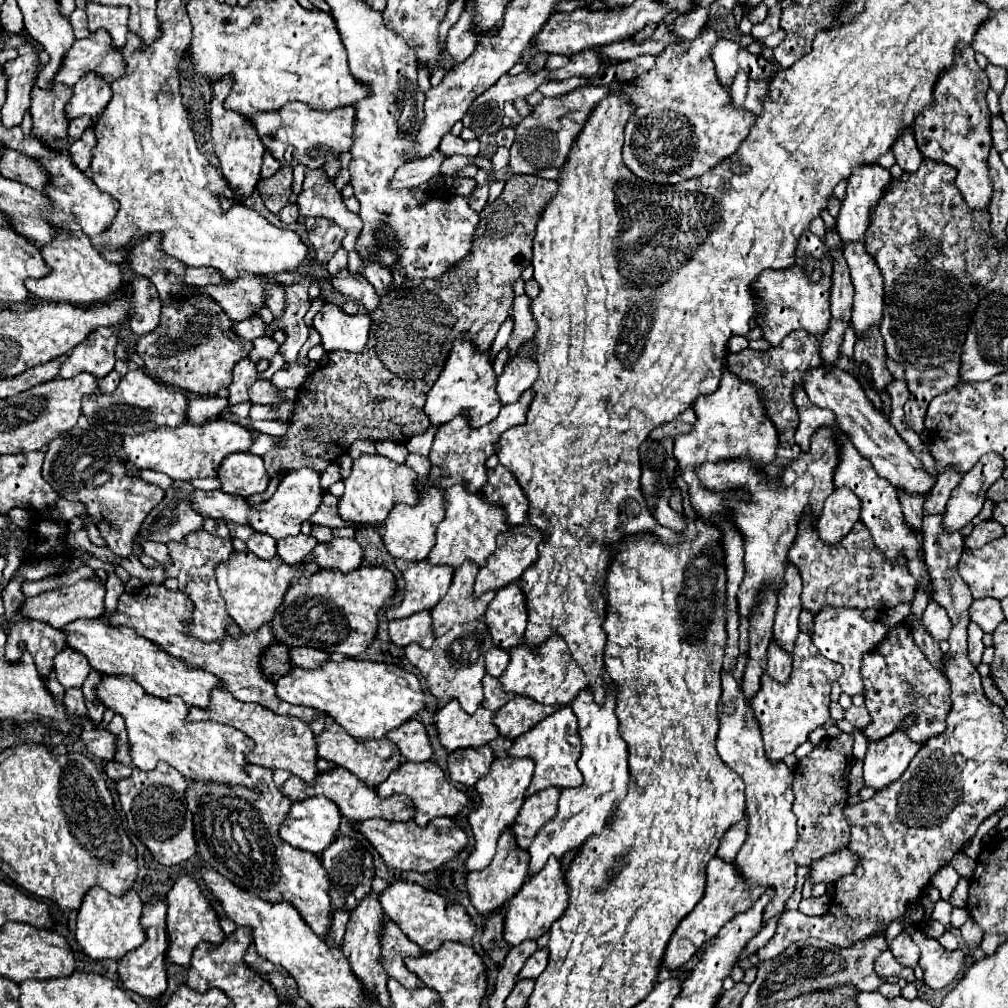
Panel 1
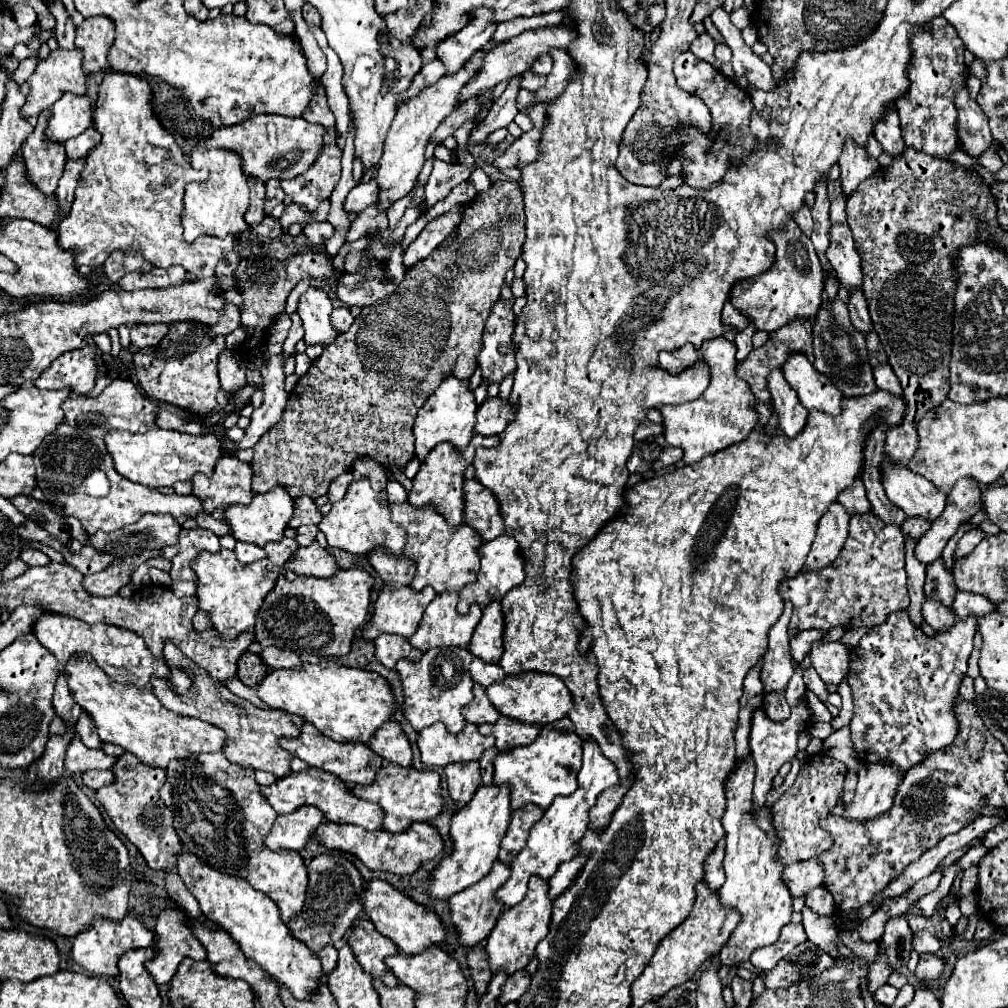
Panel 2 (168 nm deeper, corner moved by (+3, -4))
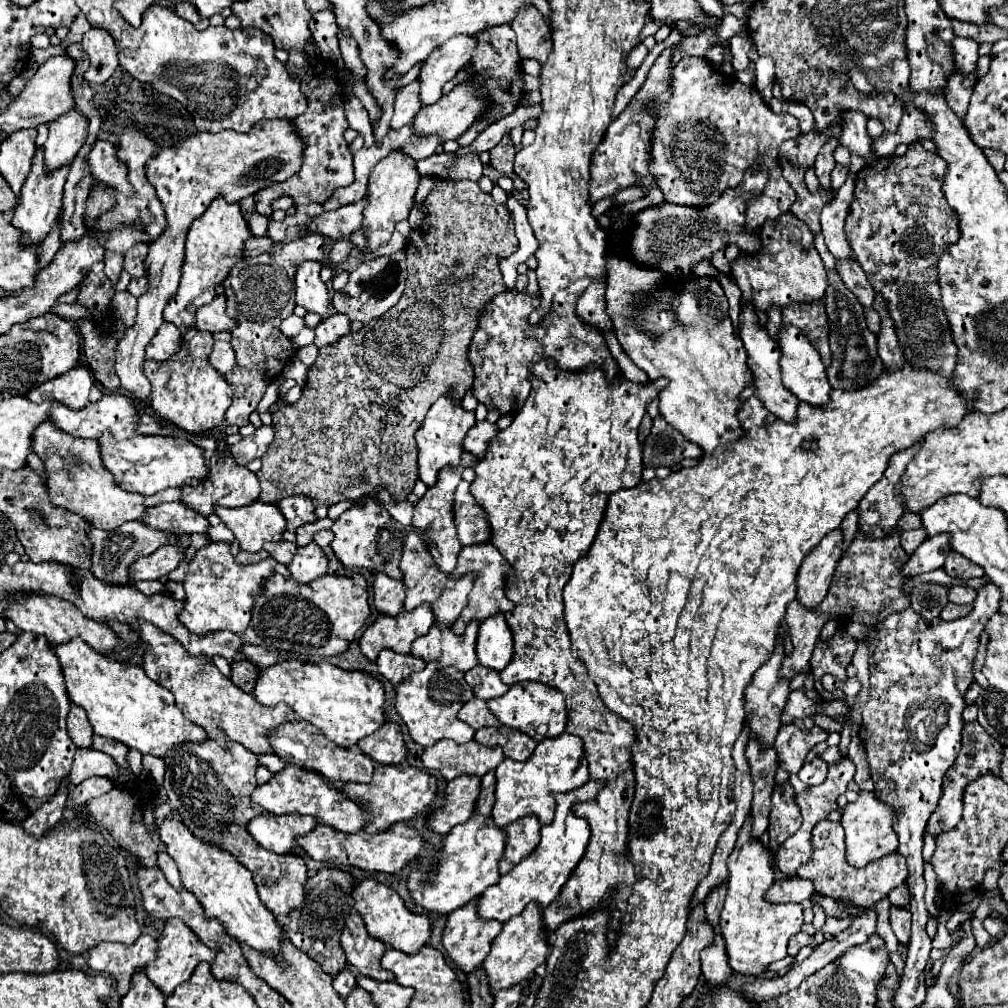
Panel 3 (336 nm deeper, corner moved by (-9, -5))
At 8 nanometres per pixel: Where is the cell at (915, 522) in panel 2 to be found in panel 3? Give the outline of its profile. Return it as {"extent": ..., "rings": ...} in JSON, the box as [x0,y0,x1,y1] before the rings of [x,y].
{"extent":[900,529,928,555],"rings":[[[924,529],[902,531],[902,535],[900,535],[900,545],[902,545],[902,549],[904,549],[908,555],[912,555],[912,553],[916,551],[916,547],[918,547],[926,537],[928,537],[928,535],[926,535]]]}

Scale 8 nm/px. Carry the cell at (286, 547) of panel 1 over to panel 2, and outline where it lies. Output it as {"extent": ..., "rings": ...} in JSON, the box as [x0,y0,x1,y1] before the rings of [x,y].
{"extent":[264,538,298,566],"rings":[[[282,538],[278,542],[270,542],[264,546],[266,554],[268,554],[268,560],[276,566],[284,566],[286,560],[298,550],[298,542],[292,540],[292,538]]]}

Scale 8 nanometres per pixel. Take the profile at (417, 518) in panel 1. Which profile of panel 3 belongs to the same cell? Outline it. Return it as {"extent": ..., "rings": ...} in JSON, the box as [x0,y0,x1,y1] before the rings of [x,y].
{"extent":[374,573,404,617],"rings":[[[382,573],[374,575],[374,605],[380,615],[396,617],[402,611],[402,597],[404,597],[404,585],[402,581],[394,581],[390,577],[382,577]]]}

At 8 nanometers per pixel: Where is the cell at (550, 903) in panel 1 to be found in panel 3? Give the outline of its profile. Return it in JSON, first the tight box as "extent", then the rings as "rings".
{"extent":[482,905,548,993],"rings":[[[528,905],[518,917],[512,917],[510,921],[506,921],[500,935],[492,941],[492,951],[484,959],[482,969],[486,971],[488,985],[494,993],[526,981],[526,977],[532,977],[536,967],[540,967],[546,961],[546,957],[548,957],[548,937],[544,933],[540,913],[542,911],[538,909],[538,905]]]}

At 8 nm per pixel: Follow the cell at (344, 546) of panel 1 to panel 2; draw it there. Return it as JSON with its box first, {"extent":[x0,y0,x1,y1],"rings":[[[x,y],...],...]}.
{"extent":[284,542,340,578],"rings":[[[318,542],[306,548],[298,548],[298,552],[290,556],[284,568],[300,576],[316,576],[316,578],[328,578],[340,570],[336,558],[326,548],[320,548]]]}

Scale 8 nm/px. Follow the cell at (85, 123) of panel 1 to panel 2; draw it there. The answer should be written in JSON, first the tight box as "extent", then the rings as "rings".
{"extent":[64,126,100,158],"rings":[[[90,126],[90,128],[88,128],[86,132],[82,132],[80,136],[66,140],[64,146],[66,146],[68,158],[82,158],[82,156],[86,156],[98,142],[100,142],[100,132],[98,132],[94,126]]]}

